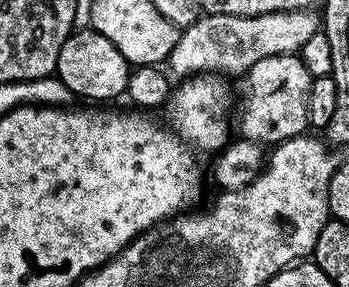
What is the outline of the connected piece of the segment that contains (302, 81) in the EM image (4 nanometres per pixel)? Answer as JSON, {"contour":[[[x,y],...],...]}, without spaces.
{"contour":[[[278,53],[265,59],[257,59],[245,74],[247,86],[243,89],[243,118],[237,121],[239,129],[248,141],[258,141],[271,147],[290,137],[308,132],[307,108],[313,80],[305,67],[302,56],[295,53]]]}

